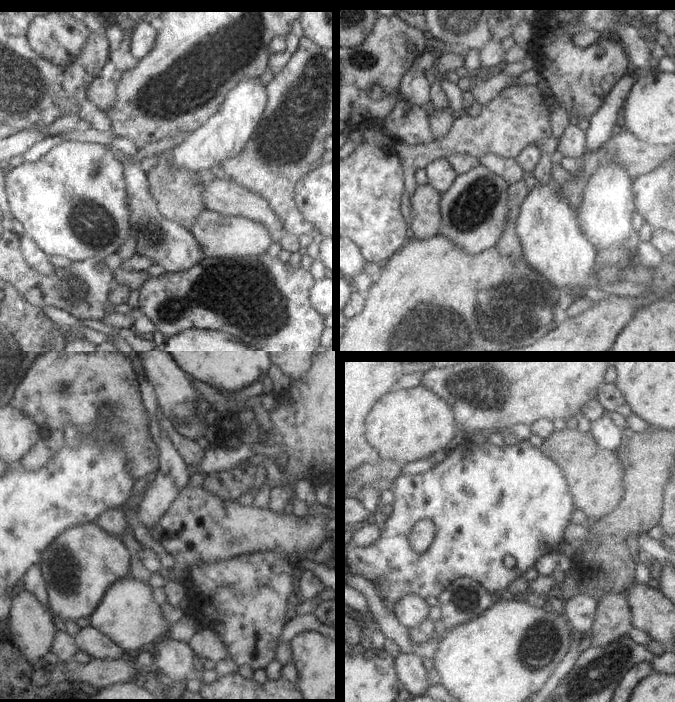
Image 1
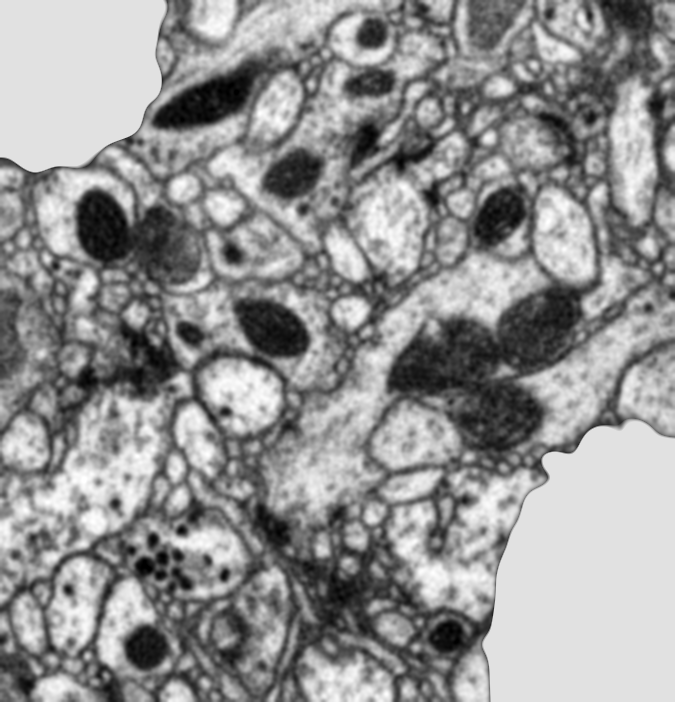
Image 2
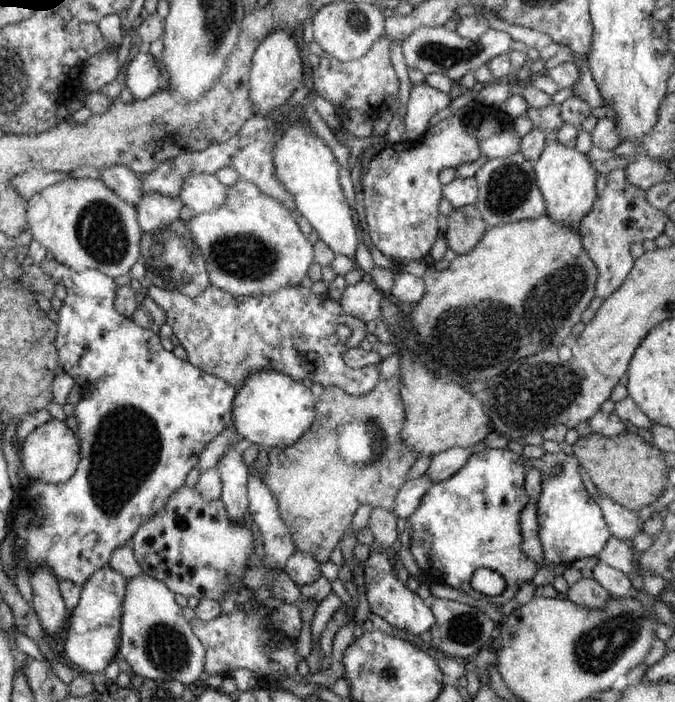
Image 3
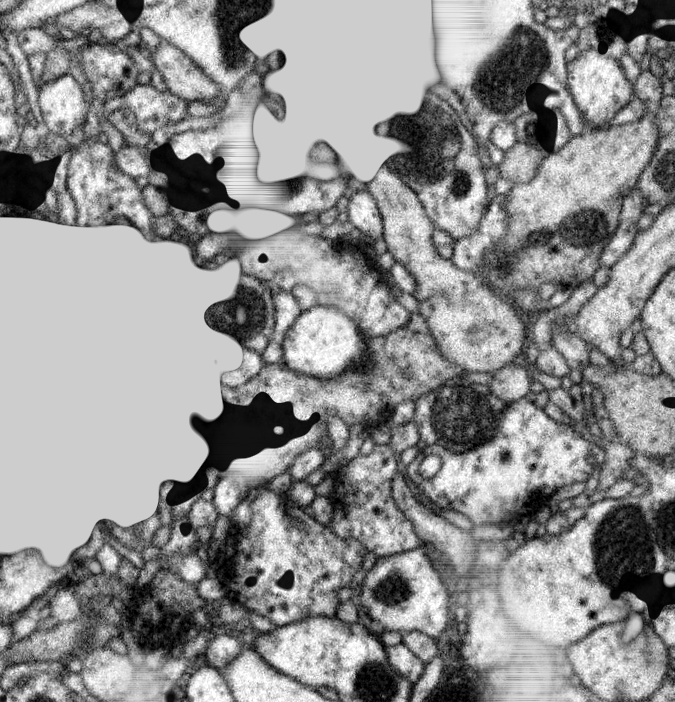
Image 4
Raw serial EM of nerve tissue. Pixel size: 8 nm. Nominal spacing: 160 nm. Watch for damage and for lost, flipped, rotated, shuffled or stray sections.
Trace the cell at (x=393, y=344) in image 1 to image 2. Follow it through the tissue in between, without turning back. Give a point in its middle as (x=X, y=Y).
(x=488, y=318)

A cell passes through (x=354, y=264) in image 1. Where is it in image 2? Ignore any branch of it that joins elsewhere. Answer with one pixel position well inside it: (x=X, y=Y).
(x=346, y=260)

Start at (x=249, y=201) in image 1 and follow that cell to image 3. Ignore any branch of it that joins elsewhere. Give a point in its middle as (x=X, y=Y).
(x=204, y=194)

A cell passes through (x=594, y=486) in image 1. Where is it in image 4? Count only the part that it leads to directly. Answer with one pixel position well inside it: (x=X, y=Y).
(x=650, y=414)

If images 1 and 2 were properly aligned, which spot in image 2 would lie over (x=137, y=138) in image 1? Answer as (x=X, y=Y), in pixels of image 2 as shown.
(x=164, y=153)

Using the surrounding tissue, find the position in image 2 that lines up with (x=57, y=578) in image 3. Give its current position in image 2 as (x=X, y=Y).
(x=31, y=563)

